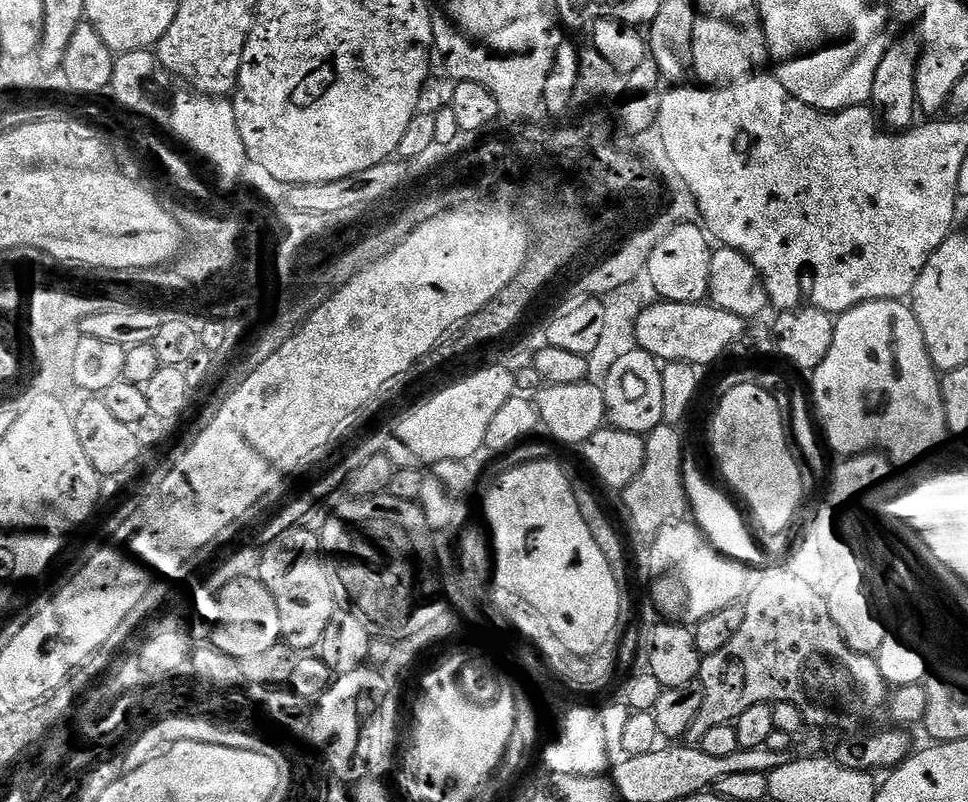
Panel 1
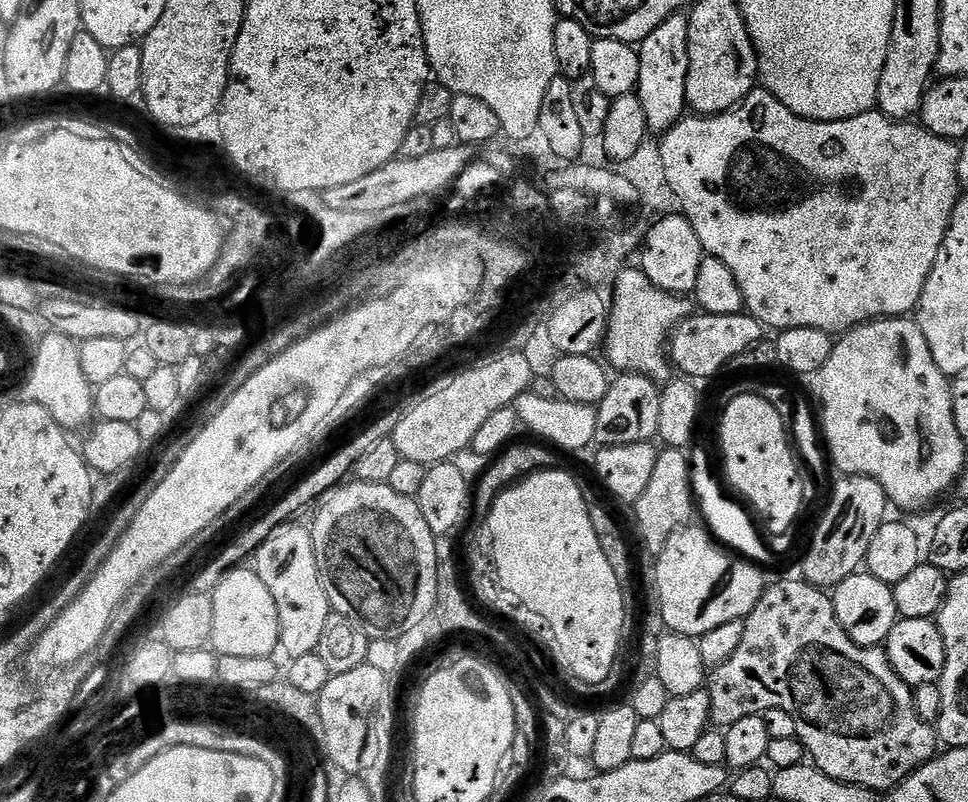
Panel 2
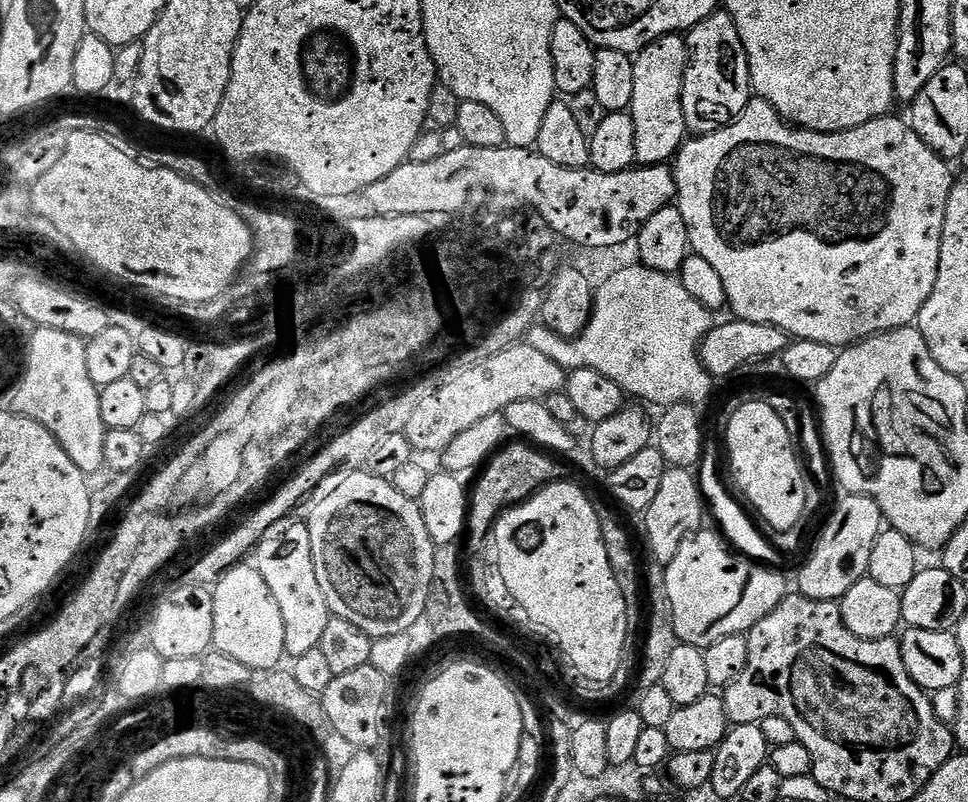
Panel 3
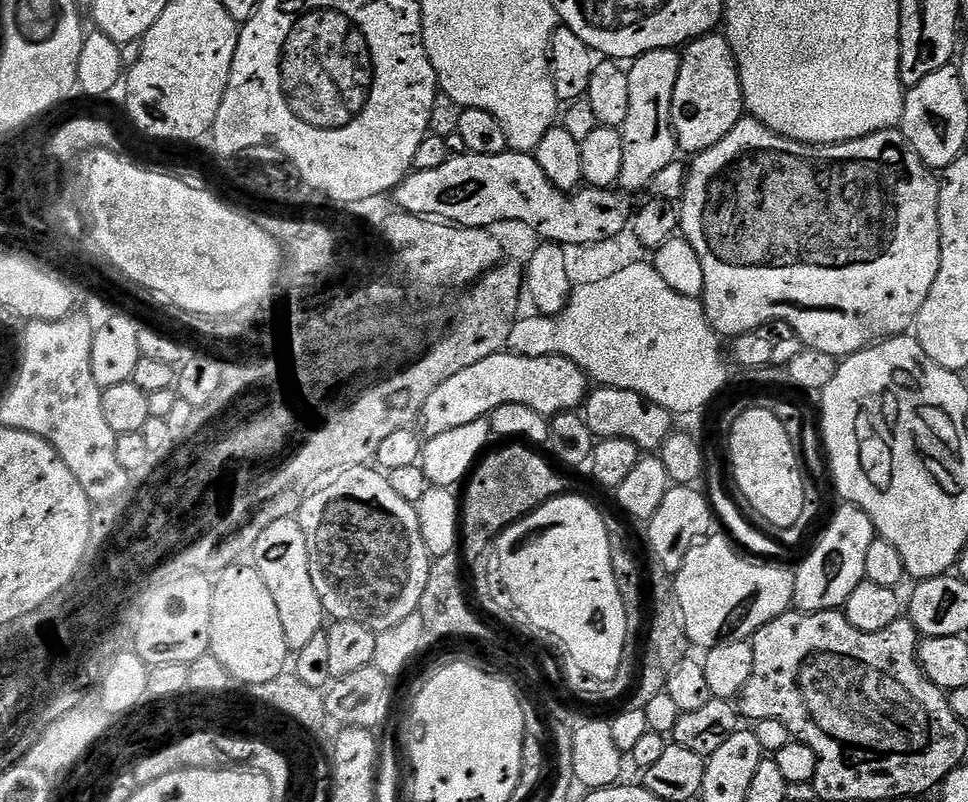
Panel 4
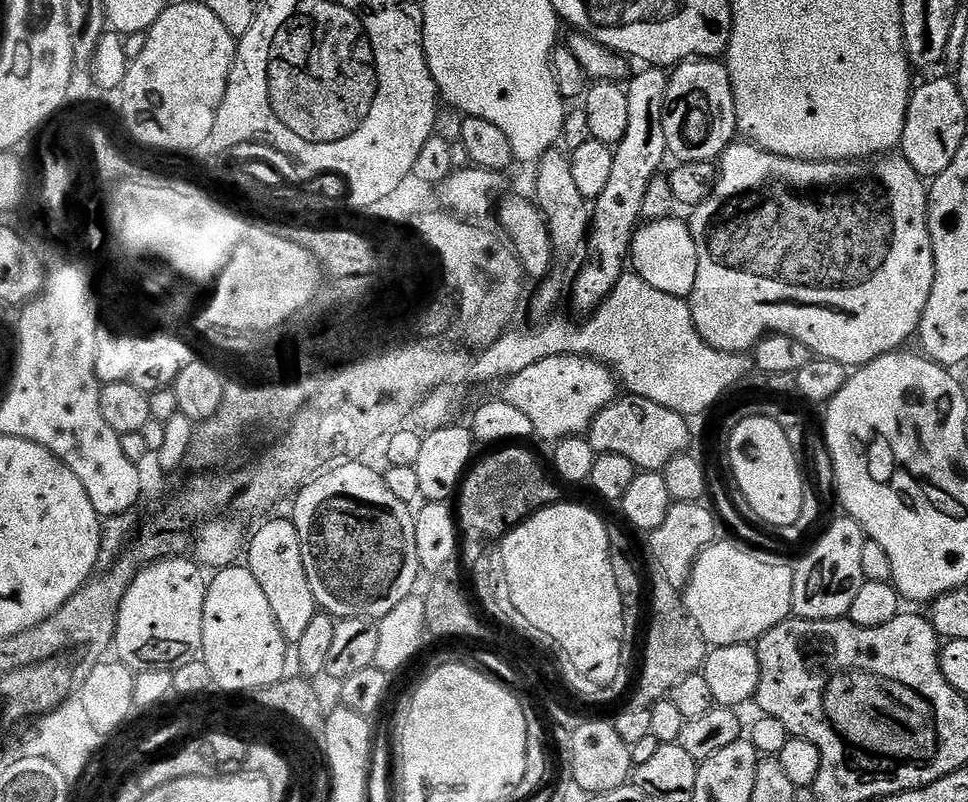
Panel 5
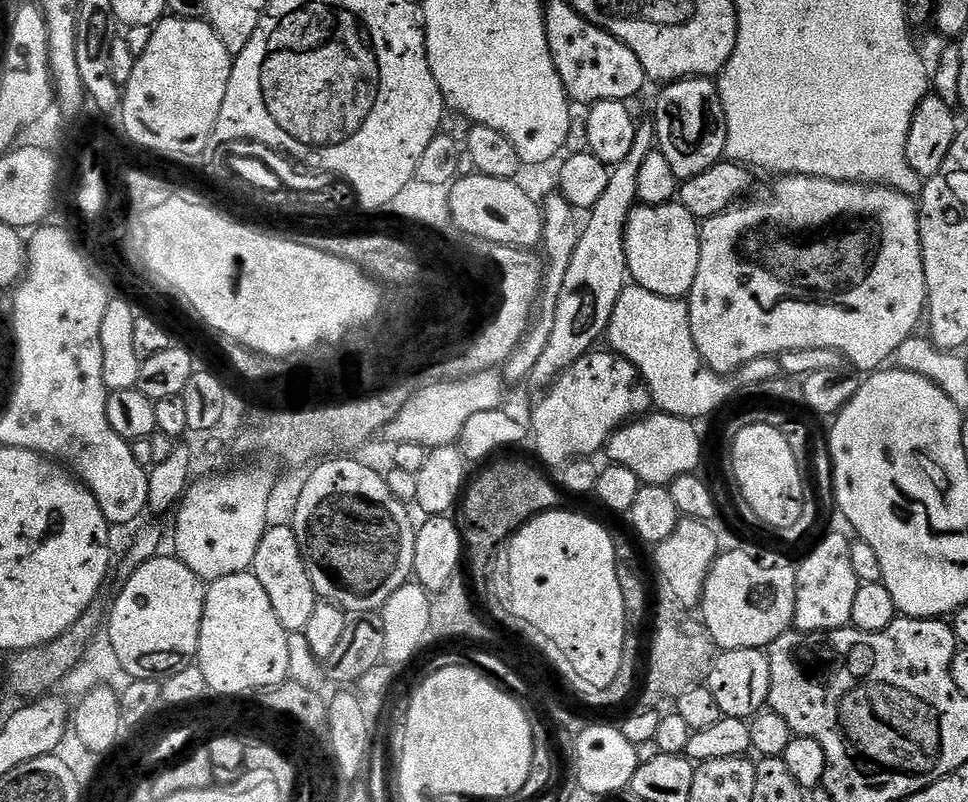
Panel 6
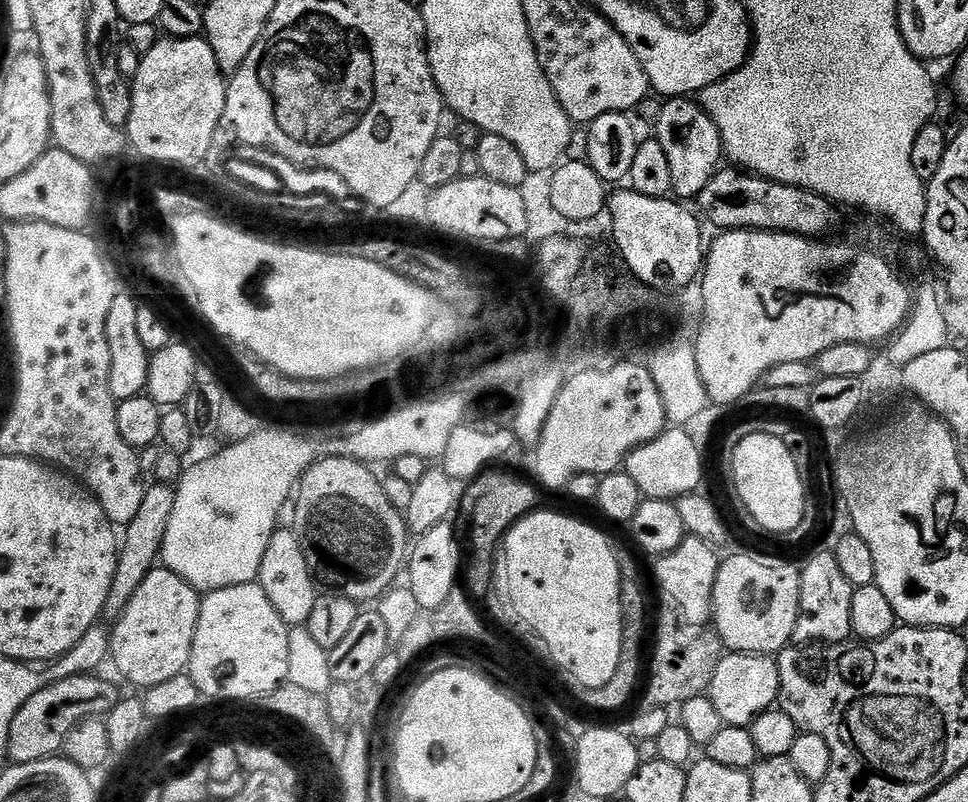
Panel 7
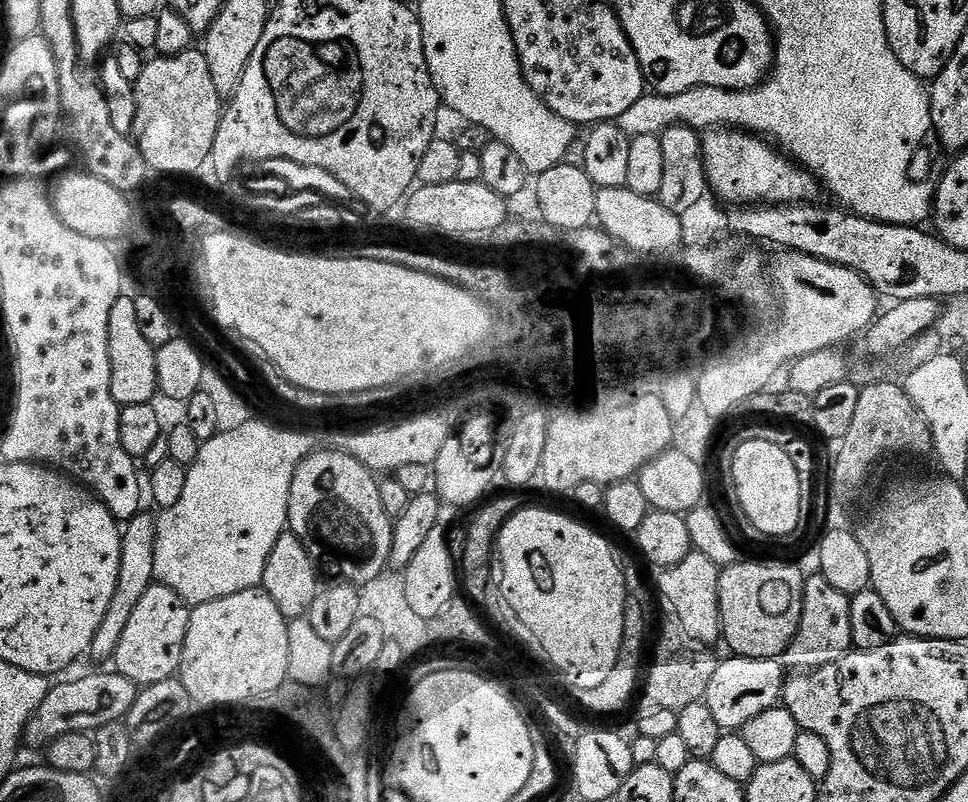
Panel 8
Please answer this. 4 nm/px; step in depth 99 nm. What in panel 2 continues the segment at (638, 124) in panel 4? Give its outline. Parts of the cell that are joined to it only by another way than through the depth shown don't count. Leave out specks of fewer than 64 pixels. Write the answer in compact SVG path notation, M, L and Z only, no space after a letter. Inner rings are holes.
M677 14L666 18L654 34L650 34L638 46L640 65L638 66L638 86L634 95L642 102L646 113L649 133L663 134L686 115L686 78L690 66L688 53L688 16Z

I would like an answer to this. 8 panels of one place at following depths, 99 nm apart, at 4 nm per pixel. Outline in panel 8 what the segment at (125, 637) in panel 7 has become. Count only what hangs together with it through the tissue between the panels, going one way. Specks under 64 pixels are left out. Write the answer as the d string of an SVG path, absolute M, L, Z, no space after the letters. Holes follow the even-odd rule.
M153 582L134 607L134 612L122 633L114 657L115 671L137 686L166 682L180 671L182 650L186 646L189 605L184 603L175 587L167 588Z

